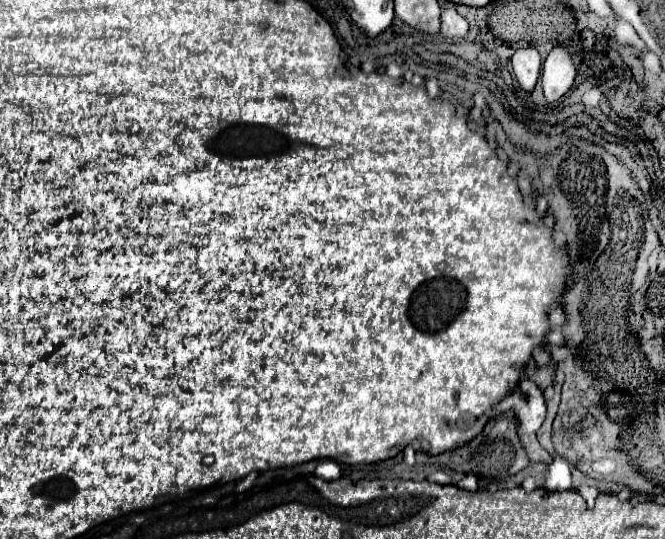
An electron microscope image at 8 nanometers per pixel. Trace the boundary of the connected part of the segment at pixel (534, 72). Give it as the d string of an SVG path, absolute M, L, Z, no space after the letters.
M527 46L527 48L519 48L513 58L513 72L521 84L523 90L533 90L533 86L537 84L539 78L539 70L541 70L541 56L537 52L537 48Z

